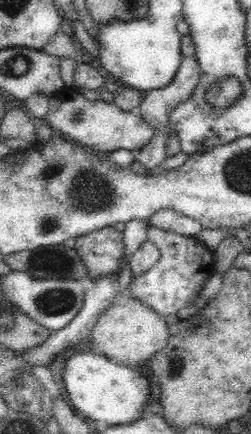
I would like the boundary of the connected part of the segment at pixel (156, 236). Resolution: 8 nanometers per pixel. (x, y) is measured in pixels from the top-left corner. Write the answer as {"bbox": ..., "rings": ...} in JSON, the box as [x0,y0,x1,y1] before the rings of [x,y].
{"bbox":[130,227,215,316],"rings":[[[150,227],[148,238],[158,247],[160,258],[149,271],[135,276],[130,282],[130,292],[146,307],[150,307],[157,316],[177,316],[177,312],[191,305],[199,298],[208,277],[215,272],[215,256],[212,251],[194,236]]]}

